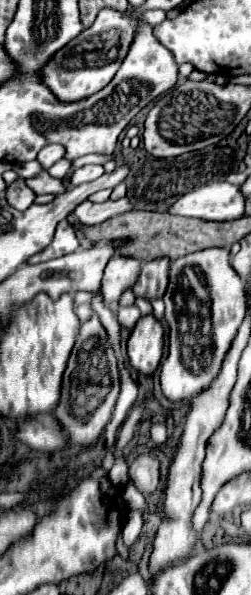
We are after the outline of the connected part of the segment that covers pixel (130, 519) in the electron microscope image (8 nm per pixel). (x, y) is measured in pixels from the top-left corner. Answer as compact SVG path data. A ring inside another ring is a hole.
M132 510L126 514L126 520L122 524L122 540L126 546L132 546L136 542L138 534L142 532L142 524L144 524L144 518L140 510Z

